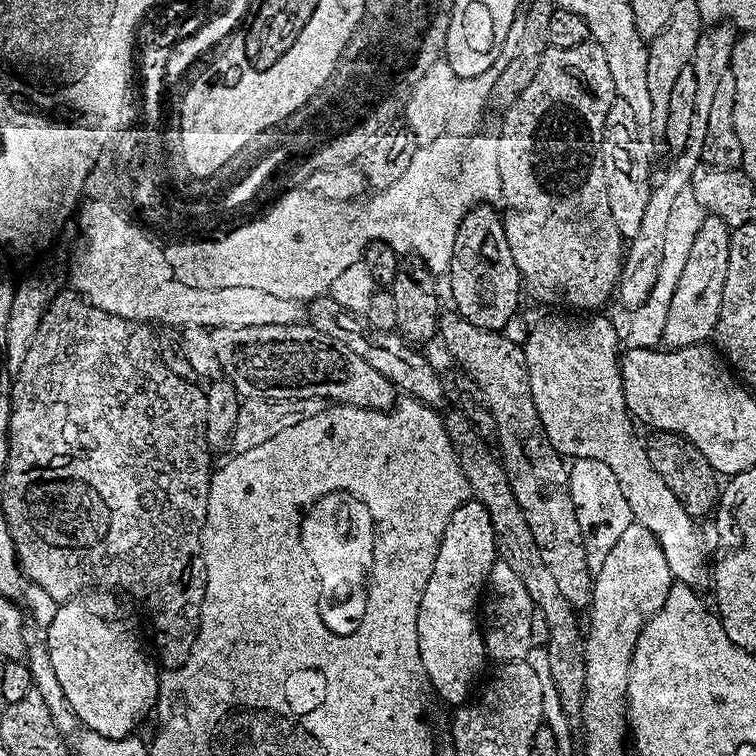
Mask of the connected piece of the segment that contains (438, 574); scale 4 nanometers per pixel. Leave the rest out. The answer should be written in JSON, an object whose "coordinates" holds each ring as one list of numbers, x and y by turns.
{"coordinates":[[470,498,462,506,458,506,458,510,450,514,450,522,446,522,446,530,442,534,442,542,438,546,438,554,430,570,430,582,426,582,422,606,418,610,418,654,422,658,427,683,431,691,433,688,446,703,452,704,451,706,462,705,469,699,468,691,484,668,486,653,478,609,482,604,482,593,485,591,488,575,491,574,497,559,494,522,490,522,486,506]]}

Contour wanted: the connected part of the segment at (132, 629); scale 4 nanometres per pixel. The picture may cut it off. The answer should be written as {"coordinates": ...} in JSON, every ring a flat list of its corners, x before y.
{"coordinates":[[88,590,88,591,85,591,83,594,77,594,77,595,73,596,71,600,63,601,63,603,61,603,59,605,59,607,57,607,56,613,54,614,54,618,52,620,47,621,47,624,46,624,46,628,48,628,48,640,46,639,46,647,48,649,48,657,50,658,50,662,54,666,54,674,58,674,58,682,62,682,62,690,64,691,64,697,66,699,68,699,68,705,72,707,73,717,75,717,75,719,77,721,79,721,79,723,81,720,81,722,85,724,85,725,83,725,83,727,85,729,87,729,87,731,97,732,100,735,104,735,106,739,122,739,124,736,133,735,133,733,135,733,137,731,137,729,135,729,136,723,138,723,139,720,142,719,143,716,146,715,147,712,151,710,151,708,153,711,154,705,157,703,157,700,158,700,158,672,157,672,157,669,155,669,155,670,152,669,153,661,150,659,150,656,149,656,150,661,148,661,148,656,146,653,144,653,144,644,142,641,140,641,139,634,136,633,135,618,132,616,128,616,127,610,124,609,122,605,120,605,119,599,121,600,121,597,119,595,117,595,117,593,115,591,112,591,112,590]]}

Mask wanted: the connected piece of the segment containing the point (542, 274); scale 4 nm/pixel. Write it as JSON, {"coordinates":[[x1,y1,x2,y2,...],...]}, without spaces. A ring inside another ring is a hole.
{"coordinates":[[589,42,586,44,579,44,578,46,570,46,569,48,553,48,549,47,546,50,546,54,542,54,542,62,538,65,538,74,534,74,533,80,530,81,530,86,526,86,526,90,522,90,522,94,515,100,515,102,508,107,503,113,504,116,504,133,501,134,500,140,498,136,498,159,500,162,500,186,502,189,503,203,508,203,508,216,503,217,504,229,506,230,506,242,510,242,510,254,514,254,514,262,518,266,521,277,525,281,528,280,545,296,548,300,557,300,560,304,569,304,572,308,592,308,588,310,600,310,604,303,608,299,613,299,614,293,617,291,620,283,620,273,624,270,624,254,626,251,626,241,623,236,620,235,618,226,614,226,614,214,610,214,610,198,608,197,608,187,606,186,606,170,604,169,604,163,602,162,602,138,604,137,604,123,606,122,606,114,610,110,610,106,618,99,615,92,614,81,610,76,609,63,606,62,606,54,603,52,600,45]]}

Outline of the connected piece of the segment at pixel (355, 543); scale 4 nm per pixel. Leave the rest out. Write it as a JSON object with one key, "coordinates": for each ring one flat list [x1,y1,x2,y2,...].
{"coordinates":[[325,491,305,513,300,524,300,545,303,552,315,568,316,579,319,582,319,613,322,622,336,634,350,634,358,628,365,612,367,576,373,560,373,522,366,514,368,504,355,493,340,491]]}

